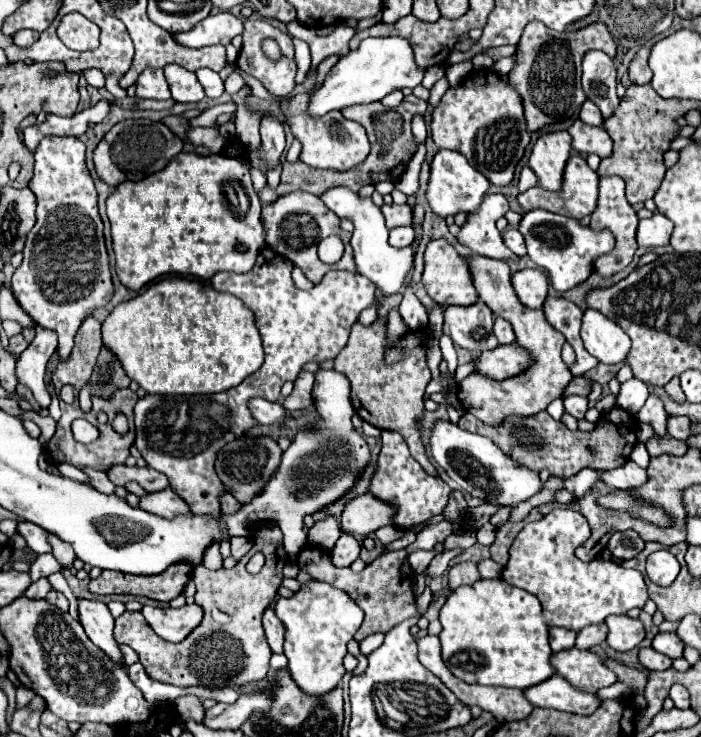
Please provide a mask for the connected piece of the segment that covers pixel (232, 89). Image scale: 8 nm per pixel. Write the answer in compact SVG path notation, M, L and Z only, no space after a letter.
M232 72L228 78L226 78L226 92L230 94L230 96L234 96L236 92L240 92L242 88L246 88L246 82L244 82L244 78L238 74L238 72Z

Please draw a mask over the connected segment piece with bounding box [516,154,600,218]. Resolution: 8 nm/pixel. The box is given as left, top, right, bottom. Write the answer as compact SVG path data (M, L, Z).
M572 154L568 164L566 164L566 170L564 170L564 182L562 182L562 188L556 190L556 192L548 192L544 188L540 188L540 184L536 184L534 188L522 192L516 196L518 204L528 212L532 208L544 208L544 210L550 210L550 212L562 212L564 216L576 216L576 218L582 218L586 214L592 214L592 210L596 208L596 198L598 198L598 172L594 172L586 160L580 156L580 154Z

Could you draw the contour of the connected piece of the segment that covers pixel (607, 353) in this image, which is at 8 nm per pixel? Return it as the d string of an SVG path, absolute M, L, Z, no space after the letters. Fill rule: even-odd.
M598 310L584 312L580 334L584 348L602 364L620 364L630 350L630 336Z

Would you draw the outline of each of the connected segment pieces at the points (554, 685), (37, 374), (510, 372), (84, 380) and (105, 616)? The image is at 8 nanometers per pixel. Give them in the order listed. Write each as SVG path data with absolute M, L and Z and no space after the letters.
M558 674L550 676L548 680L532 688L526 688L524 696L532 702L532 706L556 708L556 710L566 710L574 714L592 714L600 706L600 700L596 698L596 694L584 694L572 688Z
M36 328L36 338L32 344L16 358L16 378L20 384L28 386L40 404L40 408L50 406L50 394L44 384L46 364L56 350L56 334L46 328Z
M518 344L496 346L494 350L482 352L472 360L474 372L484 374L492 380L506 380L510 376L516 376L528 366L528 362L528 352L524 352L524 348L520 348Z
M96 318L84 320L80 326L72 356L66 362L60 362L52 374L52 382L56 390L60 390L64 384L72 384L74 388L82 388L90 382L92 366L96 364L98 352L100 352L100 322Z
M78 598L78 616L80 616L80 624L84 626L88 638L92 642L96 642L98 648L108 652L108 656L112 656L112 660L122 662L120 648L112 636L114 618L112 618L108 606L100 600Z

